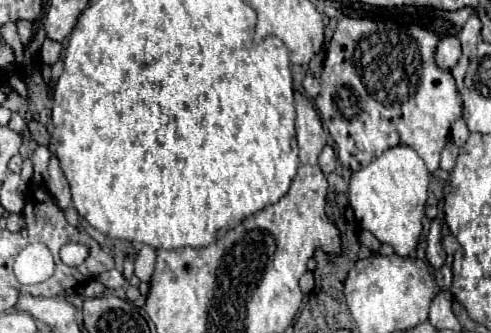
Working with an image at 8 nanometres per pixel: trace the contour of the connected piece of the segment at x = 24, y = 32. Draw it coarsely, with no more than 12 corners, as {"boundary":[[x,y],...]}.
{"boundary":[[18,20],[16,25],[22,44],[33,35],[33,23]]}

